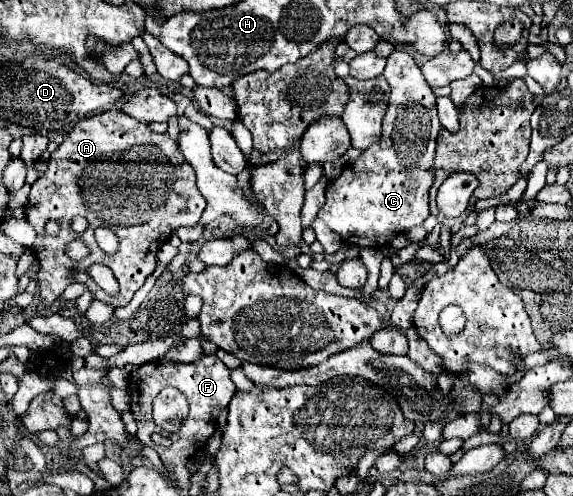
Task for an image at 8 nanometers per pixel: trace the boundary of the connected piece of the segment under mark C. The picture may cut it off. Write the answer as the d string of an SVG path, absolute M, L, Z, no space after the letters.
M400 49L392 51L386 63L386 69L384 69L384 77L392 93L390 93L388 111L382 121L382 137L378 143L362 151L362 155L354 163L346 165L342 173L328 183L326 203L318 213L318 217L344 241L354 239L354 237L366 239L366 241L354 243L358 247L384 247L388 245L392 235L404 233L414 225L422 225L422 221L428 217L428 191L434 183L432 159L436 151L436 137L442 127L438 119L438 111L436 111L436 97L432 89L428 87L420 67L412 59L412 55L406 51L400 51Z

